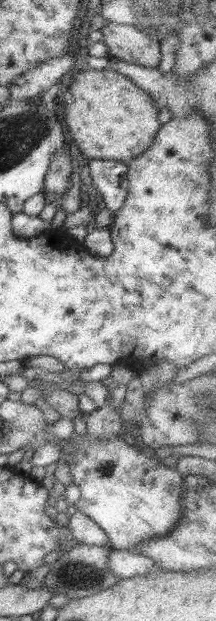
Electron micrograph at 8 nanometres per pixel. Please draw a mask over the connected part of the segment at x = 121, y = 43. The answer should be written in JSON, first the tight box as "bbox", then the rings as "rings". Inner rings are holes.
{"bbox":[100,22,160,68],"rings":[[[106,22],[100,29],[108,55],[136,65],[156,68],[160,41],[134,26]]]}

